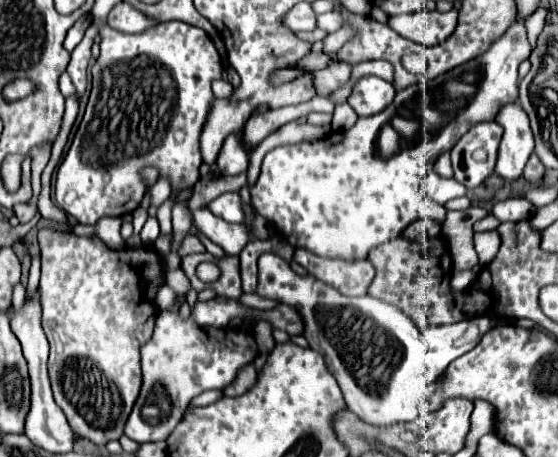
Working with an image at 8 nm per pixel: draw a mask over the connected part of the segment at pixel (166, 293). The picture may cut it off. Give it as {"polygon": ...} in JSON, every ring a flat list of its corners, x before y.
{"polygon":[[163,284,159,290,157,290,157,296,155,296,155,306,157,310,171,310,171,306,175,306,177,302,177,294,175,290,171,290,167,284]]}

